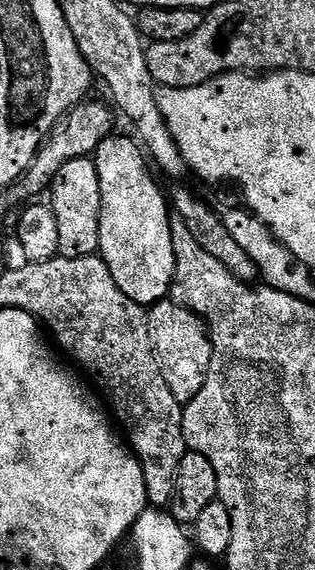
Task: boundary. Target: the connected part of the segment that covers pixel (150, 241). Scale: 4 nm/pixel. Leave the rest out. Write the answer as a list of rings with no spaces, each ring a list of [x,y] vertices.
[[[118,137],[105,138],[92,155],[96,172],[100,176],[100,196],[102,197],[98,254],[108,264],[112,272],[112,280],[116,280],[120,292],[124,292],[124,296],[136,300],[141,306],[149,308],[169,295],[170,286],[173,283],[176,258],[173,255],[170,227],[172,210],[164,190],[162,194],[157,180],[150,175],[152,166],[143,147],[133,137],[130,137],[131,139]]]

